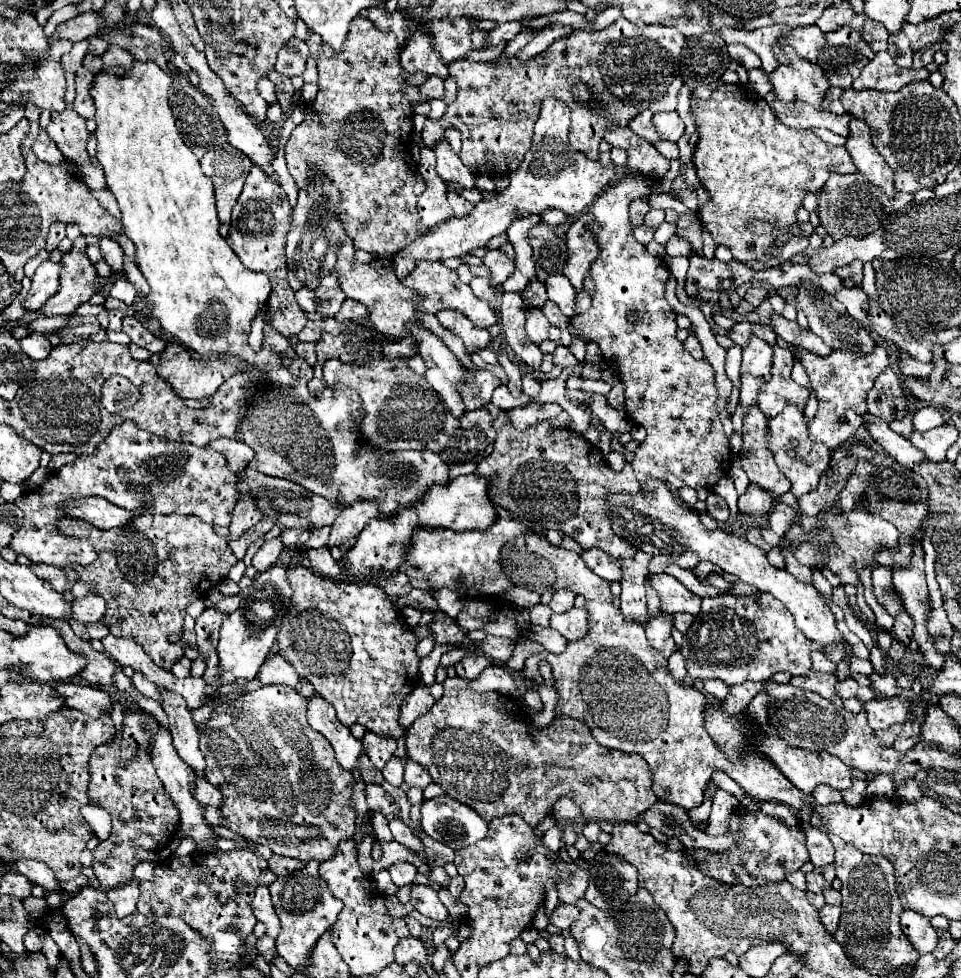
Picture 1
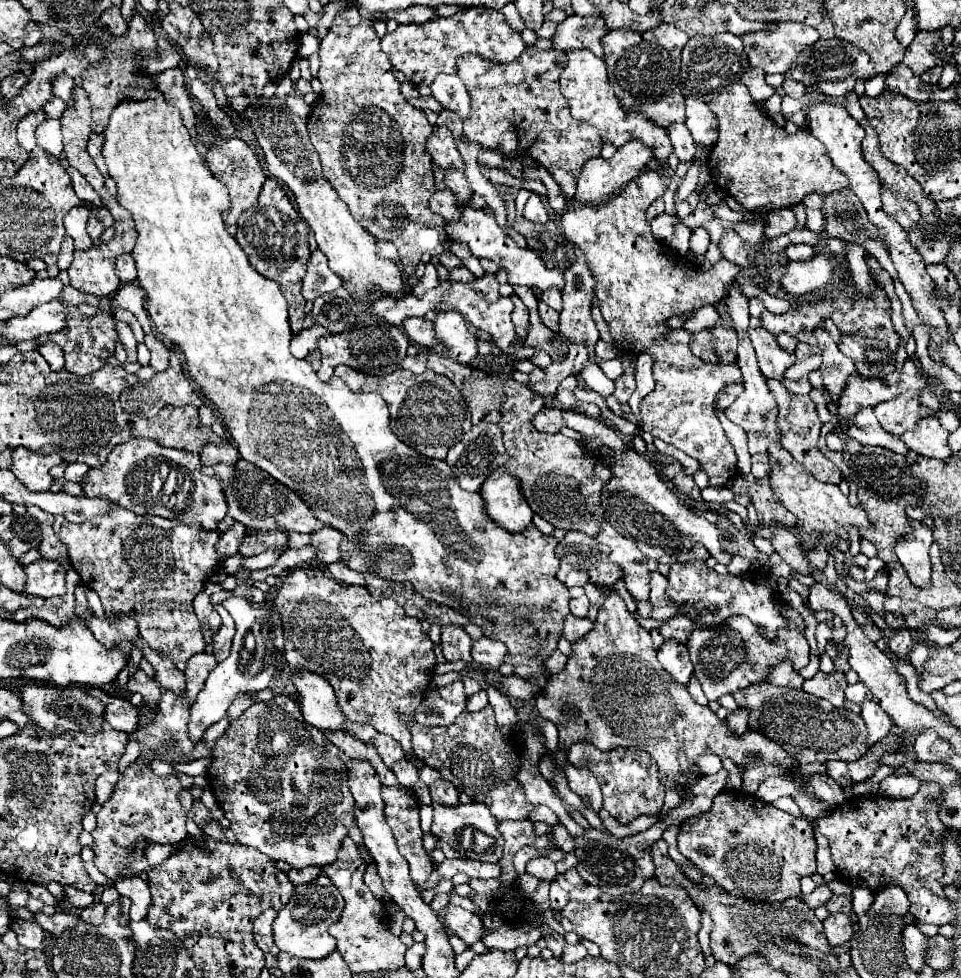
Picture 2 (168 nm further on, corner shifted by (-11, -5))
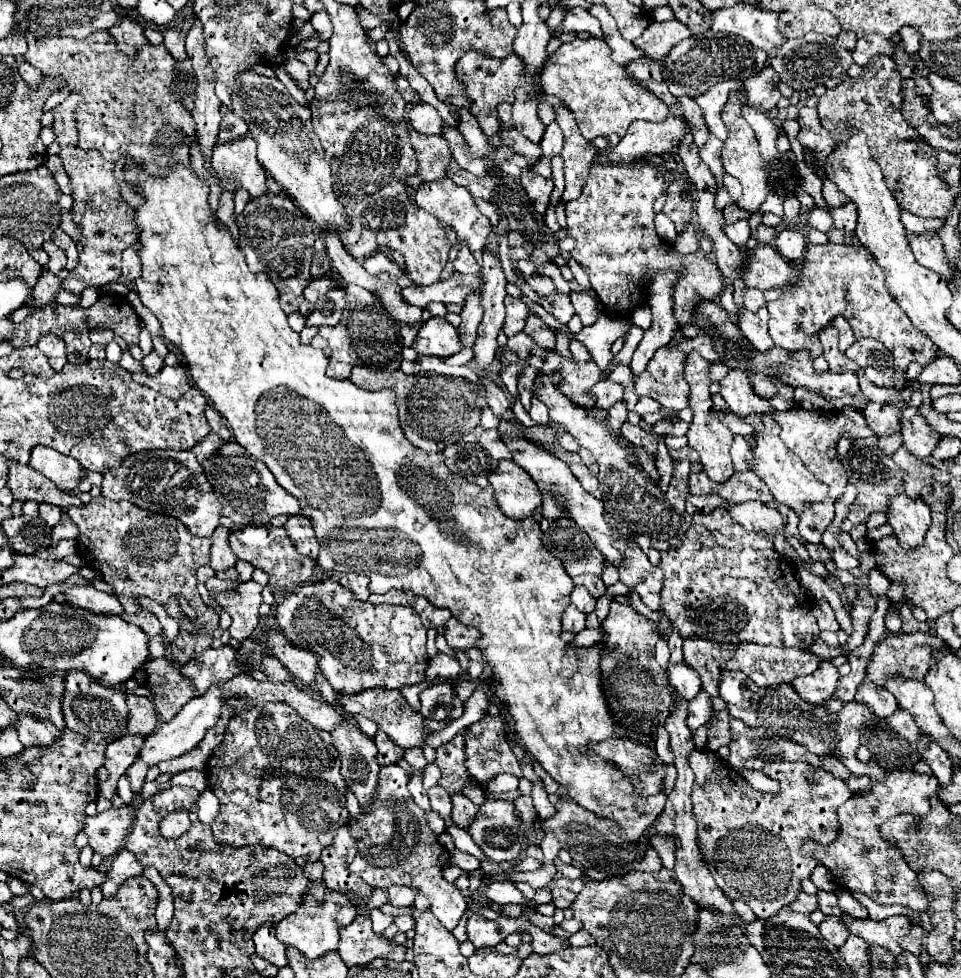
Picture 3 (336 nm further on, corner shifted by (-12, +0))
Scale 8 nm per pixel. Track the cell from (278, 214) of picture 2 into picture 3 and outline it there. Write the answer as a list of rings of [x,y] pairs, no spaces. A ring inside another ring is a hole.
[[[267,180],[267,194],[259,200],[251,200],[245,210],[237,216],[239,228],[239,248],[245,254],[247,266],[251,272],[267,272],[273,284],[279,290],[281,308],[285,314],[291,314],[305,300],[303,290],[311,282],[311,258],[315,242],[315,226],[307,216],[303,216],[293,200],[283,192],[275,180]],[[297,252],[297,254],[293,254]]]

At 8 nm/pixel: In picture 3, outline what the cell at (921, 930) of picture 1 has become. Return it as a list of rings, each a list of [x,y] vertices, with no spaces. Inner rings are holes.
[[[843,914],[841,916],[843,922],[849,926],[851,934],[861,936],[865,942],[869,944],[877,944],[877,946],[887,946],[895,956],[901,956],[901,946],[899,946],[899,938],[905,938],[911,932],[911,920],[907,916],[889,916],[885,920],[859,920],[853,916]]]

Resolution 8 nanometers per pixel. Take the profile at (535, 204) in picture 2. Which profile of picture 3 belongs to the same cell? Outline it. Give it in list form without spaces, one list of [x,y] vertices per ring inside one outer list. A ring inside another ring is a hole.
[[[525,170],[521,174],[521,186],[525,188],[525,192],[527,192],[529,200],[533,202],[535,210],[539,214],[545,214],[547,204],[549,204],[549,194],[553,190],[553,182],[545,180],[545,178],[537,176],[537,174],[533,174],[531,170]]]

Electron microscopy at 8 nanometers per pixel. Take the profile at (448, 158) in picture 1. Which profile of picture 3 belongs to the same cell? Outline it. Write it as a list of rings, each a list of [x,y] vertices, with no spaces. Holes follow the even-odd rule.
[[[417,104],[411,110],[411,126],[425,136],[441,136],[443,134],[443,120],[439,118],[437,110],[429,104]]]

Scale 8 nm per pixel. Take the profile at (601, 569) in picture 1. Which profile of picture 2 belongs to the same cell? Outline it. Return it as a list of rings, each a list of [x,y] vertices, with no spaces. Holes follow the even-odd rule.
[[[566,531],[564,539],[556,547],[556,553],[560,557],[558,579],[566,587],[582,583],[610,587],[618,579],[622,579],[622,571],[608,559],[606,545],[584,533]]]

